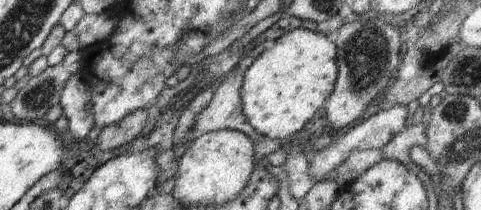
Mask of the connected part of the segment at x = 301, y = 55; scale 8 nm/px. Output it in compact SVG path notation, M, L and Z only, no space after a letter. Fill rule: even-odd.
M294 29L276 39L272 49L266 50L244 71L240 101L248 125L258 134L272 139L287 139L303 131L304 126L322 108L334 90L338 76L337 53L334 43L325 34L308 29Z

